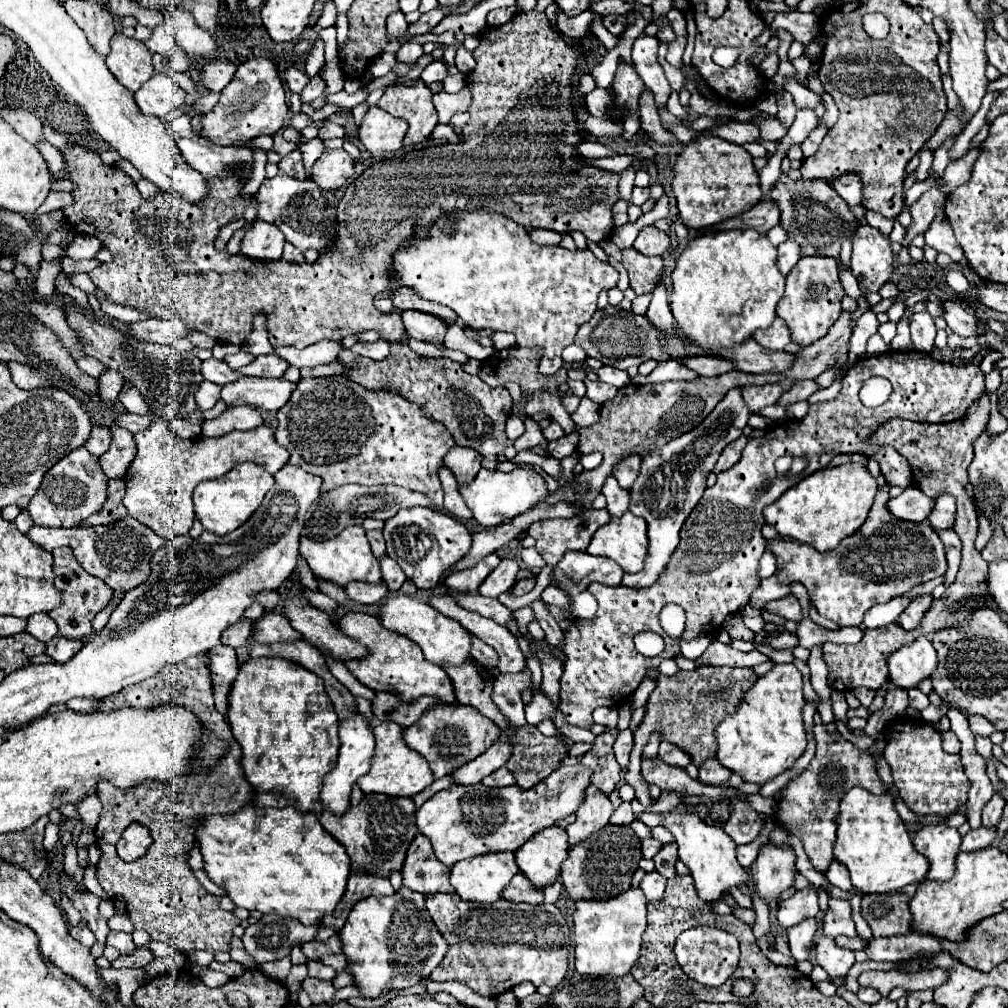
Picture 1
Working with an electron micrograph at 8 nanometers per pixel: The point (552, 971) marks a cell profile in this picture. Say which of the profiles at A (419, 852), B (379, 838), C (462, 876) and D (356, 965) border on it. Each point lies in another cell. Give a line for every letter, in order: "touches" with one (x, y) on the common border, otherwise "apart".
A: touches (439, 892)
B: apart
C: touches (475, 900)
D: touches (440, 935)

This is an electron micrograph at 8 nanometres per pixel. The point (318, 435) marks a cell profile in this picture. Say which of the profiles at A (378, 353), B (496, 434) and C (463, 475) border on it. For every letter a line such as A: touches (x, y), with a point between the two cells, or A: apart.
A: apart
B: touches (407, 399)
C: touches (446, 453)

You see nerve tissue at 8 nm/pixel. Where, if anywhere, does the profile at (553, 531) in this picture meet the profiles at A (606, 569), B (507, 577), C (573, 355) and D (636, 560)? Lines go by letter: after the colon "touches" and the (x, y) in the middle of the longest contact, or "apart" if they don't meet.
A: touches (567, 551)
B: apart
C: apart
D: touches (595, 531)

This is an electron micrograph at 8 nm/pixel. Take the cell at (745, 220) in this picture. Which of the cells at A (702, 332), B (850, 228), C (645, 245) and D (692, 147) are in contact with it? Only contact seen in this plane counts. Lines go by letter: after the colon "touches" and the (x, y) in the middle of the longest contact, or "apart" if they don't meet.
A: touches (750, 228)
B: touches (778, 209)
C: apart
D: touches (747, 210)

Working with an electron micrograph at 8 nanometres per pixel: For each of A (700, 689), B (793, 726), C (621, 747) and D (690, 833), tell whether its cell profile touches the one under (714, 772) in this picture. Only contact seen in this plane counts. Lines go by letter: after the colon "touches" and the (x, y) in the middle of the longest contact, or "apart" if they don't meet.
A: touches (706, 760)
B: touches (723, 765)
C: apart
D: apart

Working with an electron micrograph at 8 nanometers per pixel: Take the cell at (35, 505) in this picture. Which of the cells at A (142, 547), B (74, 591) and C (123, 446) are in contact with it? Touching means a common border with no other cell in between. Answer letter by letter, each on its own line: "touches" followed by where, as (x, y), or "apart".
A: touches (57, 528)
B: apart
C: touches (102, 468)

